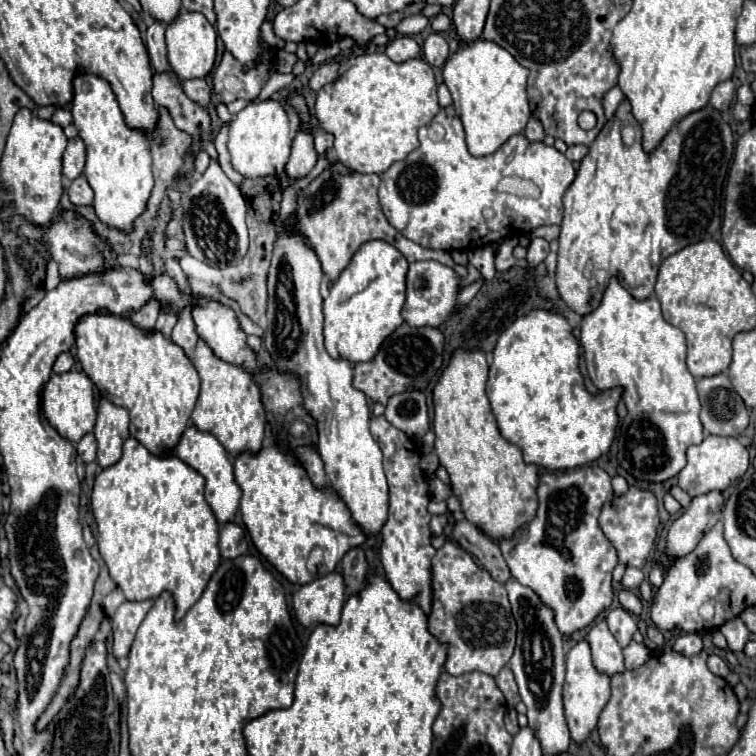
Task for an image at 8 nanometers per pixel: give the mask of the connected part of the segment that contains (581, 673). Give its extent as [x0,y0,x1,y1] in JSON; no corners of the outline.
[563,640,611,742]

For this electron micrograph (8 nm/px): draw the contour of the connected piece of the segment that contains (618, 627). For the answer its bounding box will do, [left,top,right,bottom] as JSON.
[607,608,637,648]

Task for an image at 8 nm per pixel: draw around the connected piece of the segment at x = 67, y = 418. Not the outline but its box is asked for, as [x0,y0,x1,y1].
[41,354,99,442]

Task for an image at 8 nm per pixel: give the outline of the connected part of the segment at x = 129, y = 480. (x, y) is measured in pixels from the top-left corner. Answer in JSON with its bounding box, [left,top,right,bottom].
[91,436,221,618]

